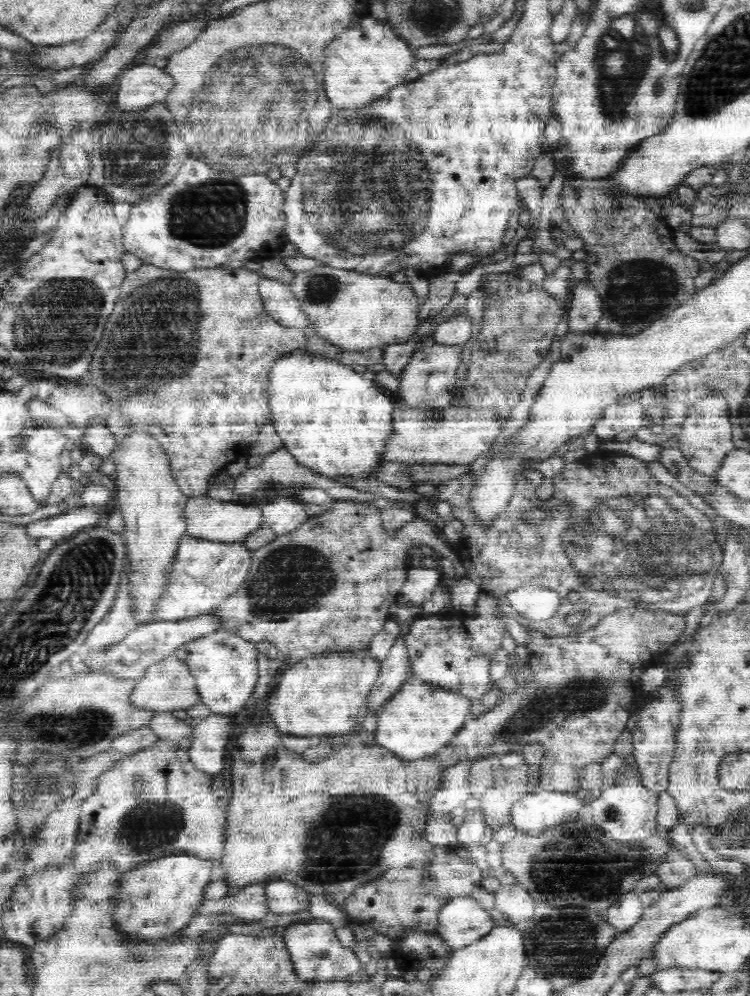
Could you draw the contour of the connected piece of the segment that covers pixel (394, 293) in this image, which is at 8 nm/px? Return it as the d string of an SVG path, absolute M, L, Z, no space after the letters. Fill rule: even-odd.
M321 264L294 273L287 285L313 335L328 344L357 351L406 344L415 338L420 305L408 284Z

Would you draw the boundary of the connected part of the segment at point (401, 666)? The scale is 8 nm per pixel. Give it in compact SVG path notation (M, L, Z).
M394 638L387 657L379 663L379 671L368 692L366 708L376 710L400 685L410 672L410 647L406 638Z

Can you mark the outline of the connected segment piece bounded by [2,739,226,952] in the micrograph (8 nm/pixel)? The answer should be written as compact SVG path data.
M156 739L152 746L123 756L114 768L98 777L95 792L81 802L75 841L69 853L61 861L46 863L41 869L30 867L11 888L12 893L2 904L2 938L32 952L38 944L56 937L67 928L75 912L84 878L104 866L123 873L172 854L219 862L224 850L226 821L212 794L212 782L212 776L198 770L188 751L180 749L176 741Z

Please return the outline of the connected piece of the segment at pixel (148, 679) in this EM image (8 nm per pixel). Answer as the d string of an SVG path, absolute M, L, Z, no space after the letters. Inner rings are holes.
M174 654L166 655L159 661L152 663L132 685L132 690L129 690L127 694L127 701L134 708L171 713L173 710L187 710L194 704L201 703L195 681L189 673L188 667Z

